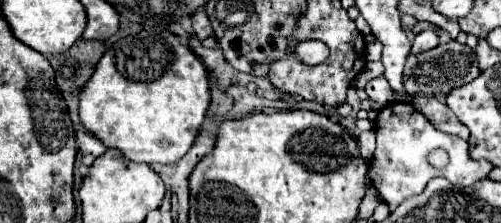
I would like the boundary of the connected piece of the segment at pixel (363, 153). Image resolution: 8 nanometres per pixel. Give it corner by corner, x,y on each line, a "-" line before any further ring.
362,131
362,133
358,133
356,139
358,139
358,147
360,147
360,157
364,161
370,161
374,147
376,147
376,133
374,131

